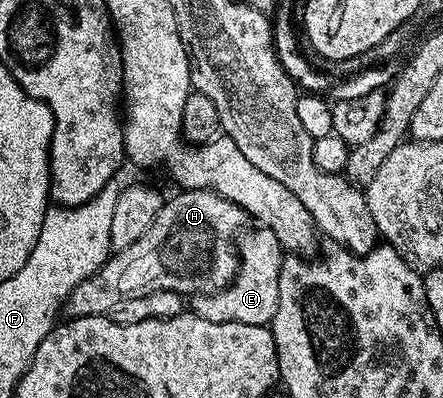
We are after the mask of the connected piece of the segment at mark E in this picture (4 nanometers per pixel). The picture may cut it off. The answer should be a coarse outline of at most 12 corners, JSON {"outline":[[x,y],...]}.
{"outline":[[257,226],[237,241],[237,273],[194,296],[207,322],[273,323],[283,249]]}

